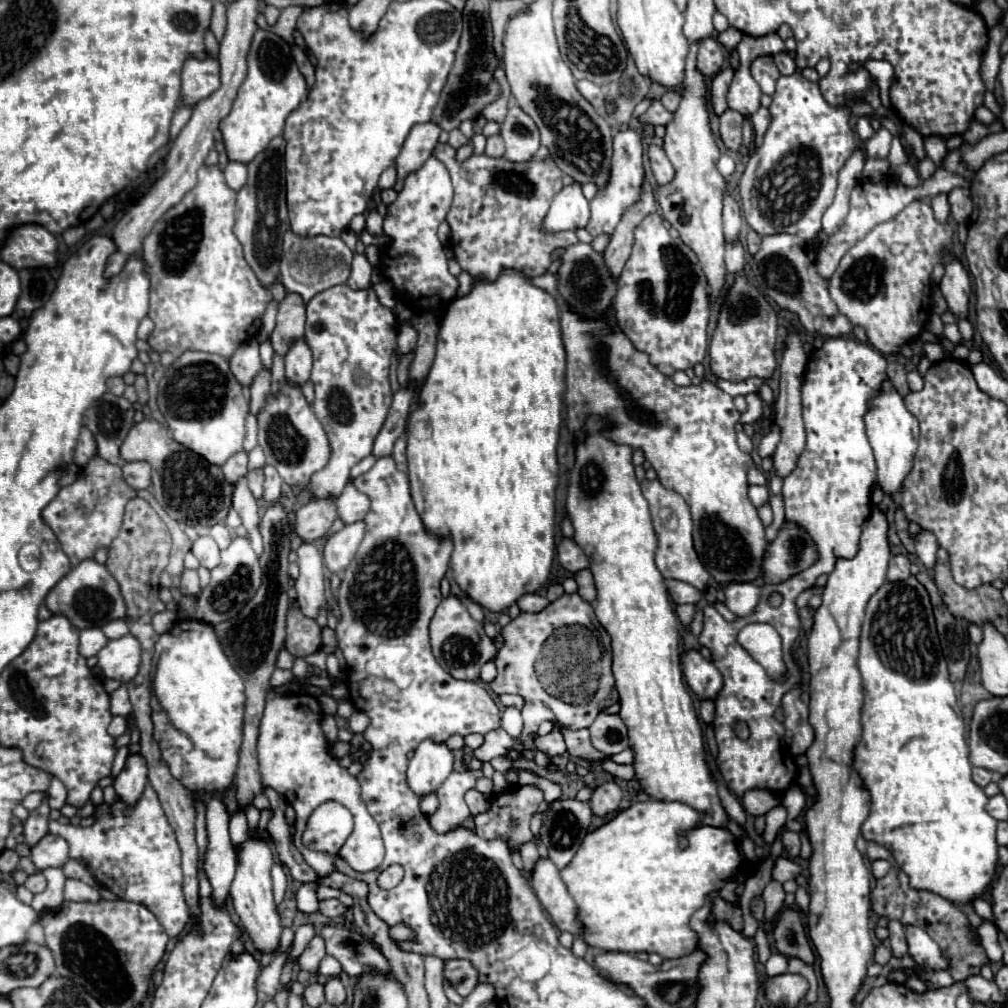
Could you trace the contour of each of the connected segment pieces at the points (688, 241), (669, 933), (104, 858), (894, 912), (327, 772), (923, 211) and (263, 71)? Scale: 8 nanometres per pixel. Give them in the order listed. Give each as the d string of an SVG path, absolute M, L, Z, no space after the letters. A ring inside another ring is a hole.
M701 41L693 43L689 49L681 103L677 111L673 113L673 119L667 123L667 133L663 139L663 149L675 167L675 177L673 181L657 187L657 203L659 203L661 217L667 219L679 231L681 241L689 249L693 249L693 253L697 255L701 269L709 283L709 299L715 301L725 285L725 275L727 275L725 263L723 263L725 237L723 237L723 225L721 225L721 209L723 209L723 199L727 193L727 181L717 171L717 161L721 153L711 133L707 81L701 75L701 71L697 71L699 43Z
M651 799L619 811L611 821L585 835L569 867L561 869L561 879L577 903L577 919L583 925L581 937L589 947L625 953L647 951L659 953L663 959L677 959L695 951L697 935L689 929L691 915L703 907L705 897L719 889L725 879L733 877L735 871L749 867L737 837L727 829L695 827L701 817L703 815L685 803L663 803ZM681 829L689 829L689 835L695 835L695 843L685 851L677 845L677 831Z
M147 785L135 805L127 805L117 797L111 805L101 803L95 811L95 821L87 827L51 821L49 833L59 835L69 843L69 857L85 861L99 885L113 891L119 899L143 903L155 913L171 939L179 937L189 923L189 911L181 887L183 875L179 851L173 829L165 819L165 811L153 787Z
M869 843L867 859L871 863L877 861L877 859L885 859L885 861L891 863L889 873L883 879L877 879L877 885L875 885L873 893L871 893L871 907L873 907L873 911L877 915L887 917L887 919L897 919L903 925L917 925L917 927L925 929L941 945L941 949L945 951L945 957L951 963L949 973L957 981L961 981L961 979L965 979L969 975L979 973L981 965L989 963L989 959L985 955L985 949L981 947L979 939L973 933L969 933L969 921L967 921L965 913L957 905L953 905L951 901L943 899L937 893L923 891L923 889L913 889L909 885L907 875L901 871L901 867L897 865L897 861L893 859L889 849L885 849L885 847L877 845L877 843Z
M267 693L267 705L265 713L261 719L259 727L259 741L257 741L257 753L259 753L259 771L261 771L261 781L263 787L273 787L281 795L289 795L291 807L295 809L295 845L305 857L305 861L319 873L319 875L329 875L331 873L331 855L329 853L317 853L309 851L301 843L301 833L307 825L309 815L323 803L323 801L337 801L345 805L353 819L355 819L355 829L349 835L349 839L343 845L345 851L355 851L355 861L361 863L361 871L375 871L383 863L383 839L381 831L377 827L377 821L369 815L365 803L359 797L359 783L355 777L347 773L339 765L335 757L331 757L327 739L321 731L321 709L317 703L317 697L307 695L307 693L289 693L289 695L277 695L277 693Z
M913 201L895 219L871 229L841 259L829 279L829 295L851 325L865 329L877 351L895 353L909 339L921 335L927 321L923 295L935 263L943 259L943 249L953 245L951 237L951 225L937 225L931 205Z
M257 29L257 33L253 35L247 63L249 71L239 87L239 95L233 103L233 109L225 119L221 119L219 125L229 159L241 163L249 163L257 153L261 153L269 145L273 137L283 133L285 119L291 111L299 107L299 103L307 95L305 79L295 65L289 43L273 31Z

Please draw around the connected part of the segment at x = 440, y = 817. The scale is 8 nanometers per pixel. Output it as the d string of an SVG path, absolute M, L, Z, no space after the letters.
M453 771L437 789L439 809L431 815L431 827L439 833L451 831L463 823L471 813L465 803L465 793L475 787L475 777L465 771Z

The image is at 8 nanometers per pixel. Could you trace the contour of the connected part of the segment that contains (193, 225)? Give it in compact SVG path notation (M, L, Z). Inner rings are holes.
M219 165L199 169L197 185L177 203L171 207L153 227L153 231L143 241L141 257L149 265L151 277L151 319L155 323L153 333L149 335L147 343L157 353L171 351L179 357L187 349L217 353L225 359L231 359L235 349L243 345L247 339L257 335L259 323L255 323L271 295L267 287L261 287L261 281L253 271L249 271L249 263L245 263L241 243L233 233L235 223L235 197L237 193L225 185L223 171Z

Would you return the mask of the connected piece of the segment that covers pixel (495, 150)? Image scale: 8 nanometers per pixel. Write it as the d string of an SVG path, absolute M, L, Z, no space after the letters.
M491 135L491 137L487 137L485 155L489 155L489 157L503 157L503 151L505 151L505 147L503 147L501 135Z

